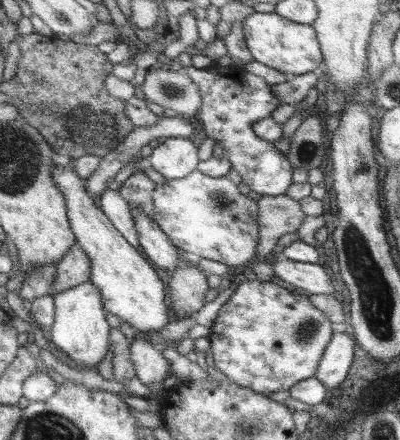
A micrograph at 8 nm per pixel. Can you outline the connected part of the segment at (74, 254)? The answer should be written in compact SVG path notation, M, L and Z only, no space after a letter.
M74 245L65 257L56 264L56 276L52 281L50 295L55 297L60 292L87 283L90 278L90 263L87 256Z

